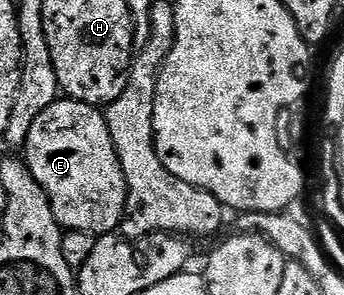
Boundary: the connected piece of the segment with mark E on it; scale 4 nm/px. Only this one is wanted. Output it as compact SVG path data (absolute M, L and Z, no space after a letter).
M58 98L35 118L35 126L25 139L23 159L35 182L45 188L62 229L87 230L98 238L120 229L129 191L100 107Z

